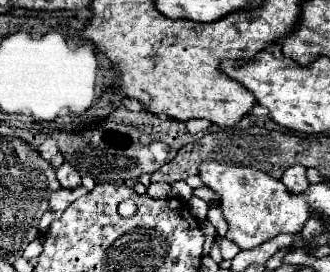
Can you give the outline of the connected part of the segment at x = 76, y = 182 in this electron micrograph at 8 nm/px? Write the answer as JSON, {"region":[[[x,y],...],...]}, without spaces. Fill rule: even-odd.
{"region":[[[63,162],[57,168],[57,178],[59,178],[61,186],[65,186],[65,188],[77,188],[77,186],[81,186],[81,176],[79,176],[79,172],[69,162]]]}

